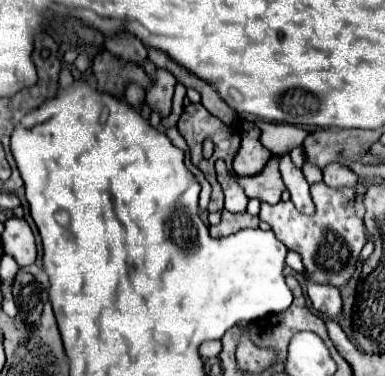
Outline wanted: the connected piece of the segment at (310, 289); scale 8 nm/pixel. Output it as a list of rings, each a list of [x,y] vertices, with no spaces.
[[[307,279],[307,295],[319,313],[327,317],[337,317],[341,313],[341,295],[337,287],[329,283],[313,283]]]

